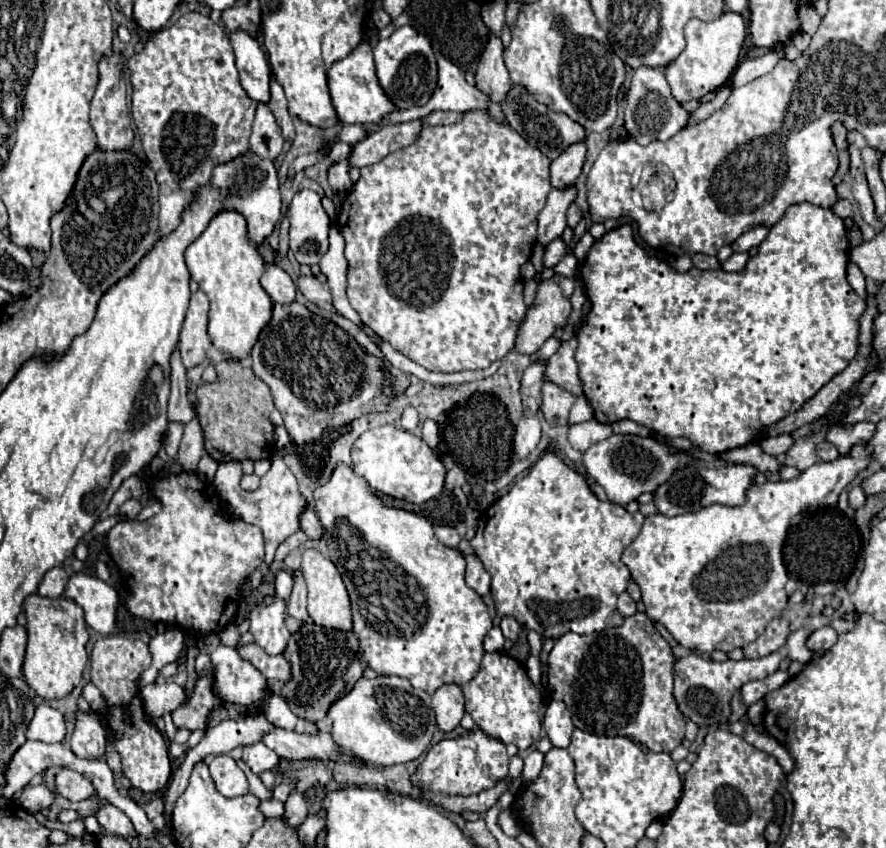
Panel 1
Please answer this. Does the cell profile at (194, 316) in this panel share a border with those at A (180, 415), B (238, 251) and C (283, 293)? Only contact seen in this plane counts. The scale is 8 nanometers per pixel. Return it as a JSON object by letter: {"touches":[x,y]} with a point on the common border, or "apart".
{"A":{"touches":[181,358]},"B":{"touches":[208,316]},"C":"apart"}

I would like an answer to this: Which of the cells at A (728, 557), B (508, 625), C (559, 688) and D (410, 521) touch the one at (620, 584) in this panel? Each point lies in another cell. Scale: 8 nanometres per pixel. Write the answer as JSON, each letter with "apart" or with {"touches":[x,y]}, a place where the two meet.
{"A":{"touches":[627,546]},"B":{"touches":[511,617]},"C":{"touches":[591,632]},"D":{"touches":[460,551]}}

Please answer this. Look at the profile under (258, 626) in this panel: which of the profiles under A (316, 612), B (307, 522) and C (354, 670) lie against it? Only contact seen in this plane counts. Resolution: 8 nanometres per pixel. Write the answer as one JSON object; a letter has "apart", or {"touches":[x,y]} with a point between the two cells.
{"A":"apart","B":"apart","C":{"touches":[286,643]}}

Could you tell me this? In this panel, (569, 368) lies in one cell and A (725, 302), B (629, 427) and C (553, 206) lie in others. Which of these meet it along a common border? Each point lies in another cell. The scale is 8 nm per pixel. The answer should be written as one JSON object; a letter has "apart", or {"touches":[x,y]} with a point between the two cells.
{"A":{"touches":[577,346]},"B":"apart","C":"apart"}

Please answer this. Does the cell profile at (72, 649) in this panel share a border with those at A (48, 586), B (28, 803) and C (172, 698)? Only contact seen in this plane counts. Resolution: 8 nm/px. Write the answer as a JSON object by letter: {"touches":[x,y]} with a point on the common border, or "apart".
{"A":{"touches":[48,597]},"B":"apart","C":"apart"}

